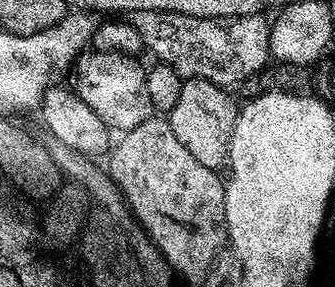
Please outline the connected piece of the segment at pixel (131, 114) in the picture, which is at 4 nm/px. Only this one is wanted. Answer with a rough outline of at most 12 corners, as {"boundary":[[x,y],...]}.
{"boundary":[[88,50],[73,87],[108,129],[152,115],[147,74],[124,52]]}

